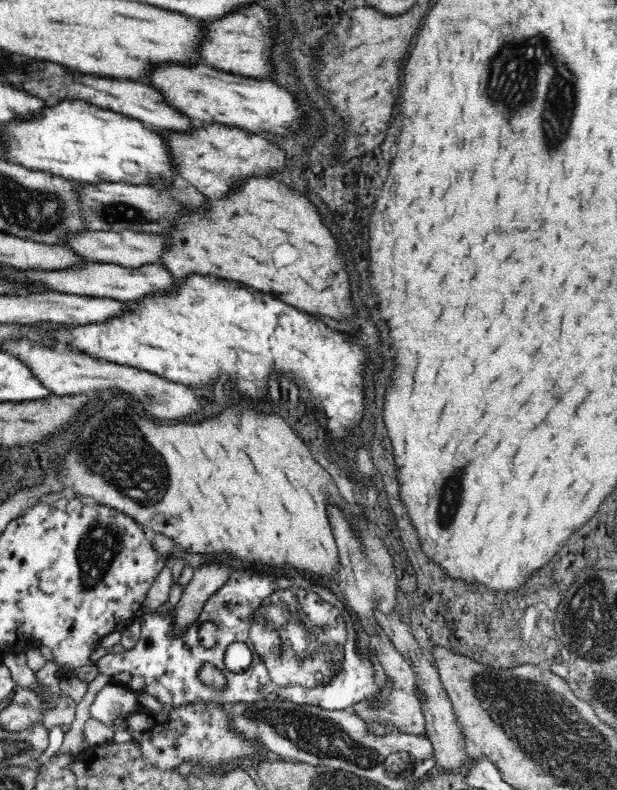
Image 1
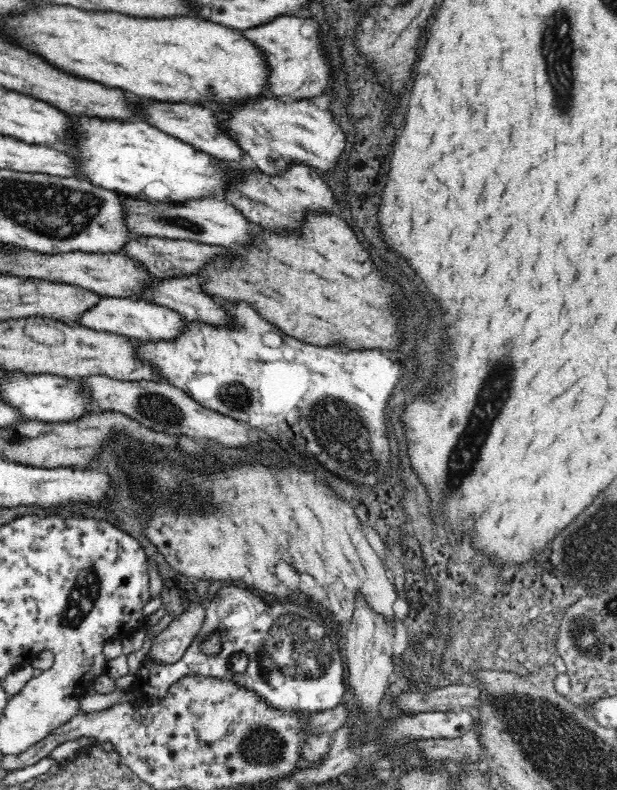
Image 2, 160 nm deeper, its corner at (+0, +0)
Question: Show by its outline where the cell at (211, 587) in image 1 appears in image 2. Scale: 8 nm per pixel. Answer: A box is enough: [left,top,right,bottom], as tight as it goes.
[146,605,205,664]

